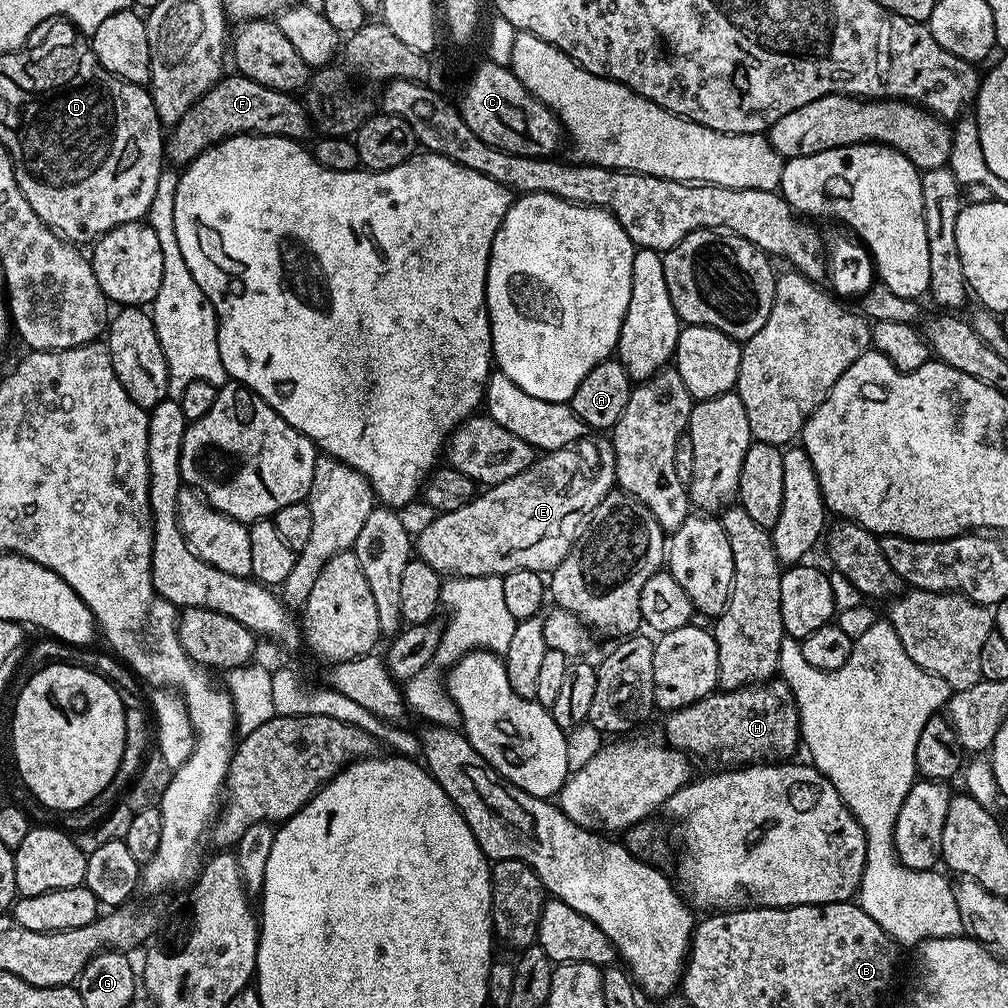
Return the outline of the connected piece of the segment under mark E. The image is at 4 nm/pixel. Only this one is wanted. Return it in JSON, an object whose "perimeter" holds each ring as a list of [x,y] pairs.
{"perimeter":[[[604,438],[604,440],[598,441],[596,452],[580,447],[584,446],[573,446],[562,450],[554,450],[553,452],[545,452],[539,458],[533,460],[530,467],[522,470],[522,474],[514,474],[514,478],[506,478],[506,482],[485,487],[466,506],[462,506],[458,510],[450,510],[449,512],[433,515],[431,517],[433,520],[421,530],[420,537],[418,535],[415,537],[415,555],[419,559],[425,560],[430,566],[434,566],[436,572],[448,578],[457,576],[499,576],[503,578],[514,570],[530,570],[541,574],[551,573],[553,568],[556,568],[564,561],[570,549],[576,547],[576,542],[580,539],[582,529],[587,525],[592,511],[602,502],[602,498],[607,492],[613,491],[616,484],[616,455],[612,449],[611,439]]]}

